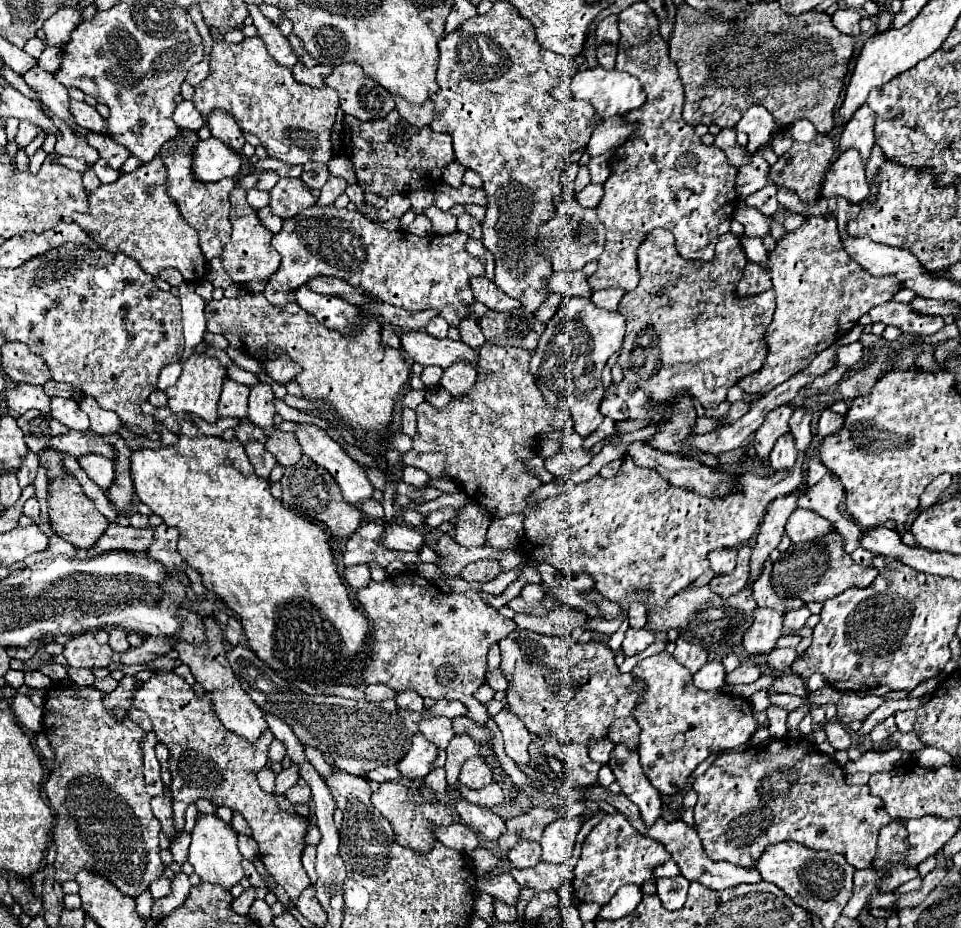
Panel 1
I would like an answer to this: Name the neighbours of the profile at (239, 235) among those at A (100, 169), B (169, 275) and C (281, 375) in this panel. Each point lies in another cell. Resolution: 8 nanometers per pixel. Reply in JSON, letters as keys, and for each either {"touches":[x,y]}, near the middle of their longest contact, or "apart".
{"A":"apart","B":"apart","C":"apart"}

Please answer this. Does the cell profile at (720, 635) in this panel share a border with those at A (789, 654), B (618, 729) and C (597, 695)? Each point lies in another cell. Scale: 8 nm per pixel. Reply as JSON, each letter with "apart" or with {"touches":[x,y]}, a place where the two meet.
{"A":"apart","B":"apart","C":"apart"}

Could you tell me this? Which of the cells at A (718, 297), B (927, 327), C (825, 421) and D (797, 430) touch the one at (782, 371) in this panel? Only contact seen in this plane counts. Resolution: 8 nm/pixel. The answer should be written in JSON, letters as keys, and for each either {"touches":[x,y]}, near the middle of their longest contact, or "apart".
{"A":{"touches":[766,328]},"B":{"touches":[878,304]},"C":"apart","D":"apart"}

